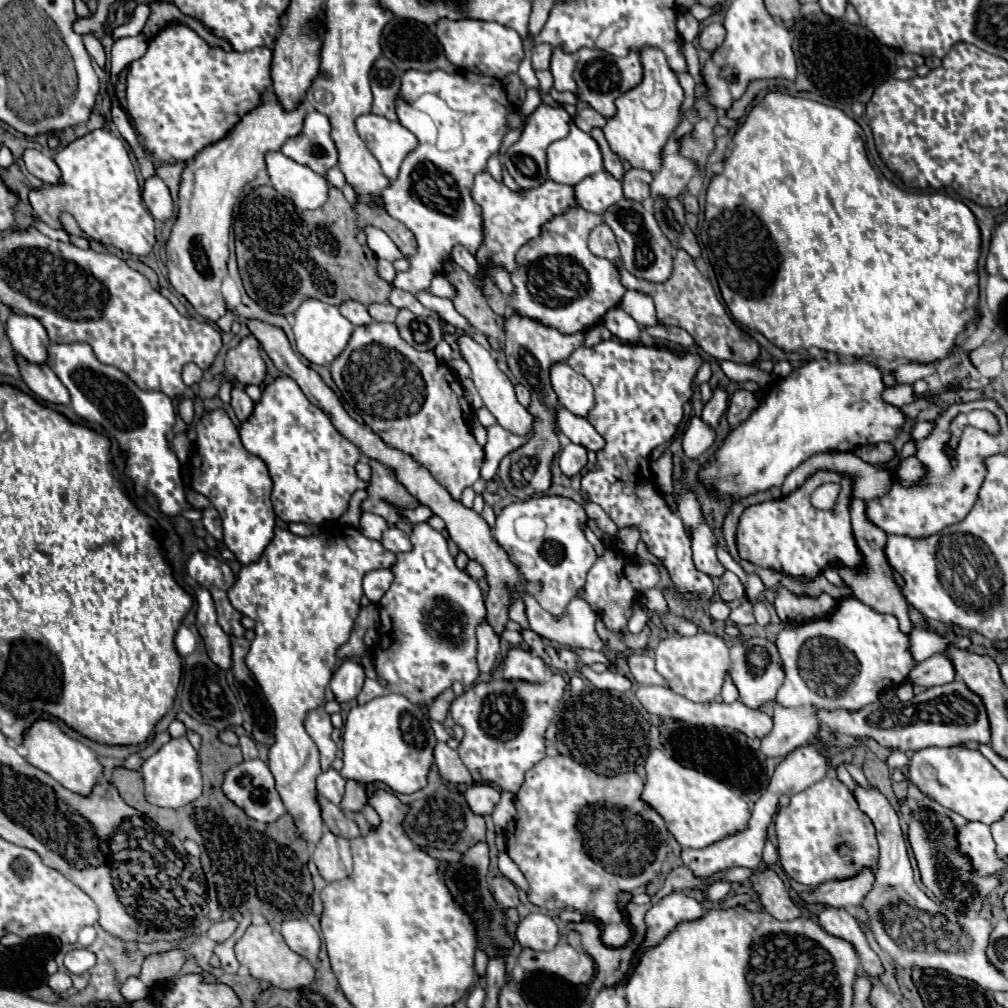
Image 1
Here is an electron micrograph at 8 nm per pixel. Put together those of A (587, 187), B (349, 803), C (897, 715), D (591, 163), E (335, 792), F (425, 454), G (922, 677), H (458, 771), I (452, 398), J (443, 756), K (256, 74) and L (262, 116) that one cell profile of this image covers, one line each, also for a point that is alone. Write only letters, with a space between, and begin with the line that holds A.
A
B
C
D
E
F I
G
H J
K
L

